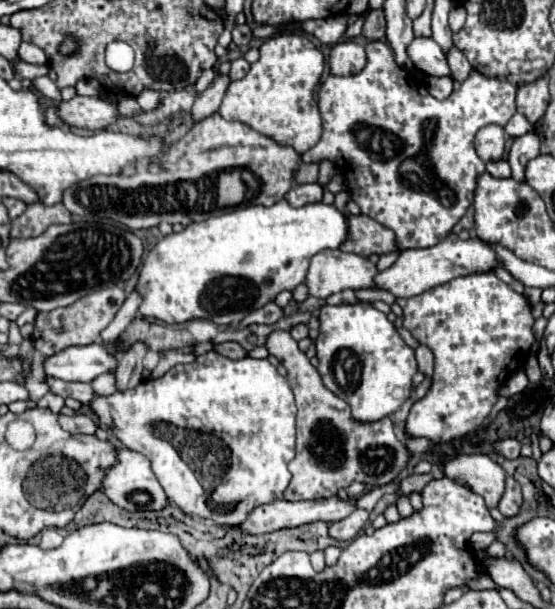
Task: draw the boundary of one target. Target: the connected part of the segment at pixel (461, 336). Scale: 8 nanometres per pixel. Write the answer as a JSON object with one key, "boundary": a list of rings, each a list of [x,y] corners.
{"boundary":[[[474,272],[468,276],[460,276],[446,284],[434,286],[424,294],[406,298],[404,328],[410,330],[412,336],[422,346],[428,346],[434,354],[432,388],[422,400],[414,402],[406,420],[406,432],[410,436],[430,438],[432,442],[440,444],[450,442],[454,438],[462,438],[480,428],[482,422],[488,418],[494,402],[498,400],[500,384],[506,380],[506,376],[518,370],[528,356],[530,346],[534,342],[532,324],[534,318],[524,294],[514,292],[492,272]]]}

